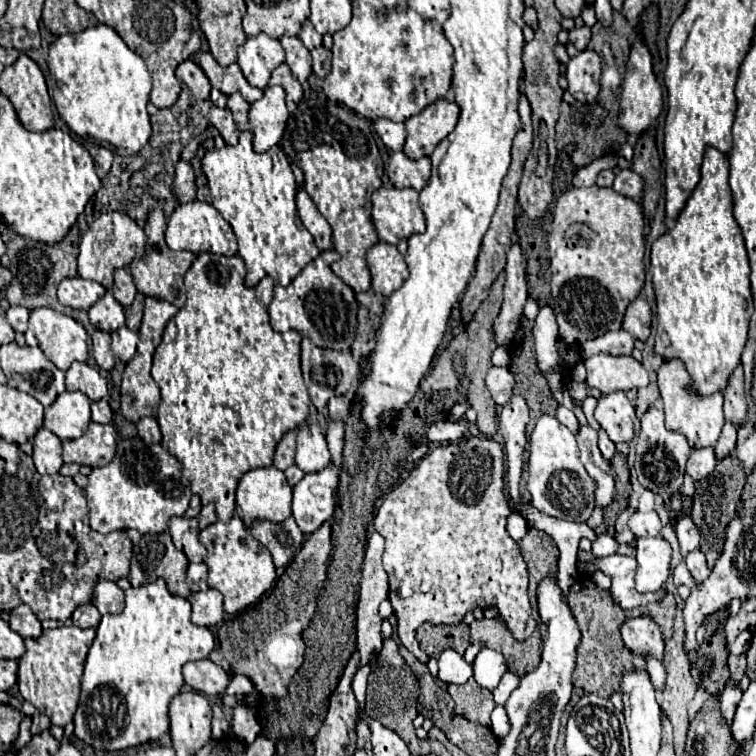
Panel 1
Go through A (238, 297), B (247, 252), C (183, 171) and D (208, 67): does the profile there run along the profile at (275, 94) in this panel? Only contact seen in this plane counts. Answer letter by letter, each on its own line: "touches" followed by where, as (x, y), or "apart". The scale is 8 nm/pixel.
A: apart
B: touches (254, 149)
C: apart
D: touches (259, 98)

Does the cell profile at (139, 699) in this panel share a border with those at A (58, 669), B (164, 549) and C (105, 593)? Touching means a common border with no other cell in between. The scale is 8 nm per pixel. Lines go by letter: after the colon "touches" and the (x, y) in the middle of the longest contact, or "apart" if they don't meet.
A: touches (82, 675)
B: touches (166, 587)
C: touches (122, 607)

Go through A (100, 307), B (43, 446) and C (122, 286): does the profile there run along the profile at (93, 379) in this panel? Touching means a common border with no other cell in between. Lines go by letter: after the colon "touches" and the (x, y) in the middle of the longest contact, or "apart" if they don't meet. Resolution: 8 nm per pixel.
A: apart
B: apart
C: apart

